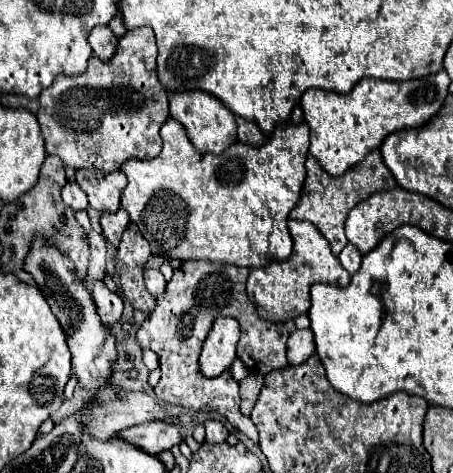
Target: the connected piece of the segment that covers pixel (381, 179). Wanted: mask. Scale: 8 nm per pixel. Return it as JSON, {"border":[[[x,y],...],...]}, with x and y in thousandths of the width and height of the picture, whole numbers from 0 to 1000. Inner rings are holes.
{"border":[[[834,315],[817,319],[799,345],[790,345],[786,353],[777,353],[773,362],[764,362],[751,374],[724,370],[715,357],[702,353],[702,340],[689,328],[680,328],[675,332],[675,366],[680,370],[675,370],[675,387],[671,387],[662,425],[640,446],[640,459],[658,463],[658,467],[684,467],[689,476],[698,476],[702,488],[724,505],[737,539],[751,539],[755,522],[764,522],[764,514],[768,514],[764,493],[759,493],[759,467],[764,467],[773,442],[826,408],[865,404],[874,395],[874,383],[865,374],[865,366],[857,362],[857,353],[848,349]]]}

